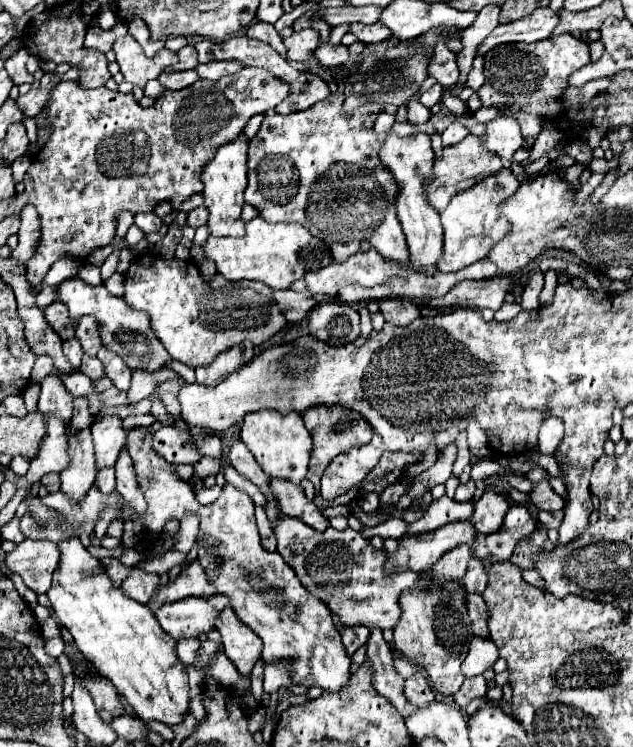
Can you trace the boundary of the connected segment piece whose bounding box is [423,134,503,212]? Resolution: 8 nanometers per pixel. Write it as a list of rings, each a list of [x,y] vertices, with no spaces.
[[[469,134],[467,138],[463,138],[455,146],[443,148],[441,158],[435,156],[435,162],[433,162],[433,178],[427,180],[427,182],[423,182],[425,184],[425,196],[427,196],[429,204],[437,212],[443,212],[447,208],[447,204],[451,202],[451,198],[457,192],[463,192],[463,190],[475,186],[477,182],[481,182],[489,174],[495,174],[501,168],[503,168],[501,158],[497,154],[493,154],[493,152],[487,152],[487,148],[483,146],[483,142],[481,142],[479,136]]]

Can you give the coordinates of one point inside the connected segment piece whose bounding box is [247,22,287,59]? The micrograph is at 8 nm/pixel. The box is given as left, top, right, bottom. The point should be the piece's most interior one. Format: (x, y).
(266, 33)

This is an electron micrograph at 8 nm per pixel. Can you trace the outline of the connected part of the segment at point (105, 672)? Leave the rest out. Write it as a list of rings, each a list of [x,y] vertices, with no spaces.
[[[79,538],[59,542],[59,550],[61,550],[61,564],[53,574],[47,596],[51,603],[51,610],[55,612],[61,626],[65,626],[71,632],[81,654],[95,666],[95,670],[101,676],[113,682],[113,686],[131,704],[131,708],[141,720],[145,722],[155,720],[167,726],[181,724],[183,718],[187,716],[191,698],[189,698],[187,666],[177,656],[177,650],[175,650],[177,642],[163,632],[163,628],[159,626],[159,622],[155,620],[153,612],[147,606],[127,598],[119,588],[113,586],[113,582],[109,580],[105,572],[95,576],[95,570],[101,566],[101,562],[83,548]]]

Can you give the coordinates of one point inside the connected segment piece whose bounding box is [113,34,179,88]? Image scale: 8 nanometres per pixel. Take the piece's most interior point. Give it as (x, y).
(138, 69)

